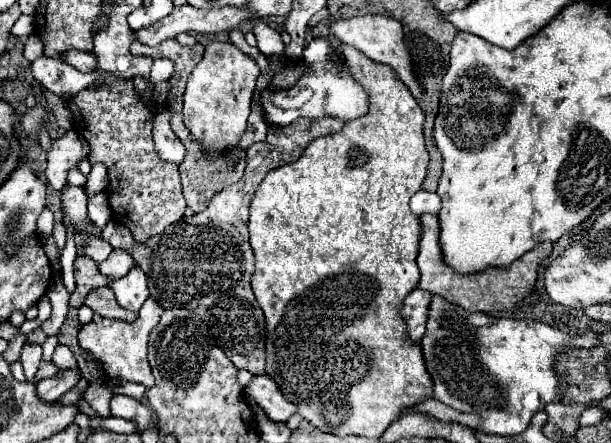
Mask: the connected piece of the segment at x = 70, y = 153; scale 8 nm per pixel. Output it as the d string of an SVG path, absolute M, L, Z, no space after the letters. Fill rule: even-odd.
M76 130L66 132L64 136L52 140L52 150L48 154L46 180L52 190L60 192L66 184L66 174L72 168L78 168L80 160L88 158L90 144Z

